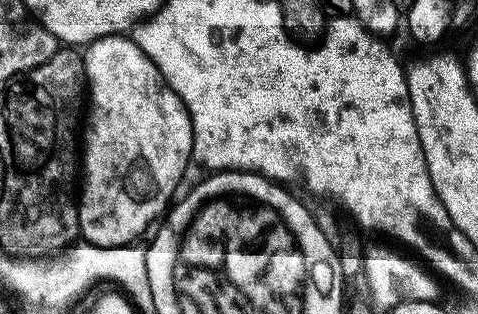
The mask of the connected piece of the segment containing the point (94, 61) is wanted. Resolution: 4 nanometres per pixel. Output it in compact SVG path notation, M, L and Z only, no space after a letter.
M119 34L96 39L94 43L90 43L84 48L83 58L85 60L85 77L87 80L87 119L89 115L89 124L86 127L84 124L83 127L83 179L85 175L85 184L82 187L80 184L79 187L79 206L77 209L77 216L81 222L79 235L84 242L94 243L97 247L123 247L140 240L137 238L149 226L152 228L166 214L170 204L174 202L175 196L173 194L176 193L177 186L180 185L181 178L184 177L185 170L188 169L189 163L191 164L193 159L193 122L185 121L185 127L175 127L173 131L165 131L165 119L157 111L157 101L163 99L163 97L155 97L155 95L145 97L145 95L141 95L137 91L137 89L143 89L145 83L151 83L153 85L153 93L155 93L155 76L160 74L160 71L151 61L151 57L147 57L147 53L139 47L132 37Z

